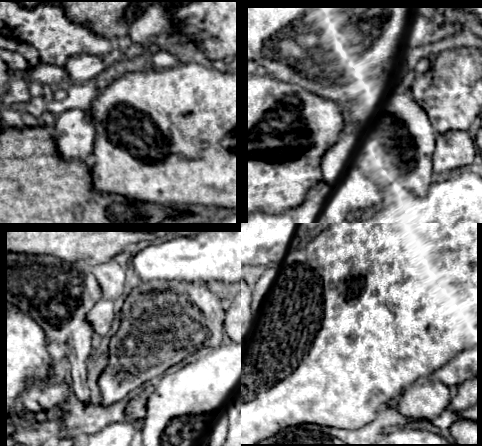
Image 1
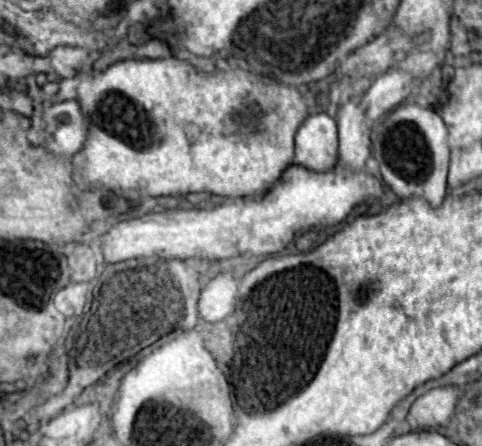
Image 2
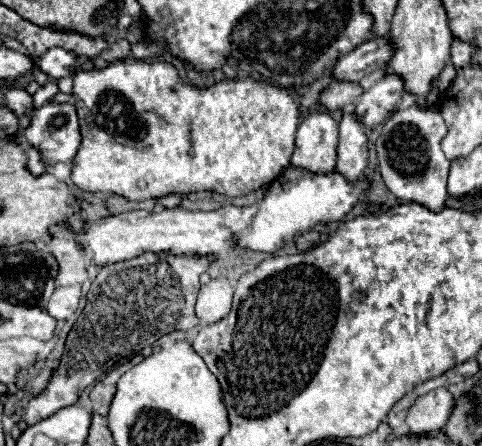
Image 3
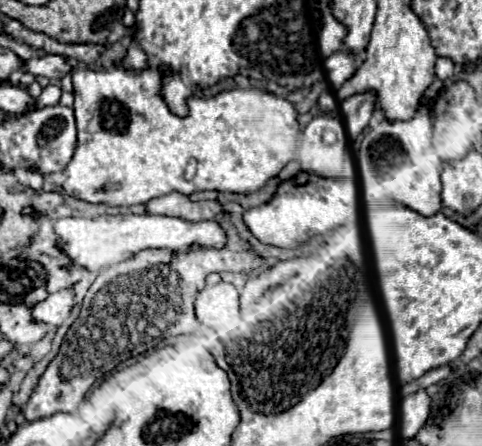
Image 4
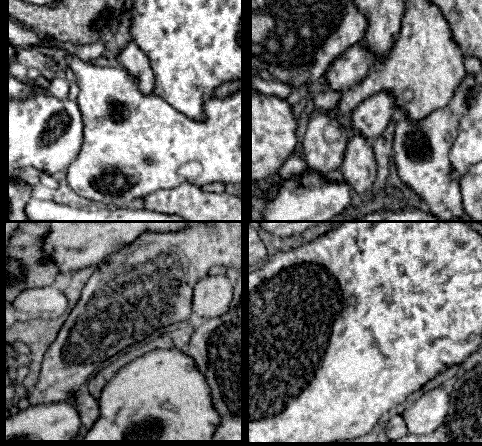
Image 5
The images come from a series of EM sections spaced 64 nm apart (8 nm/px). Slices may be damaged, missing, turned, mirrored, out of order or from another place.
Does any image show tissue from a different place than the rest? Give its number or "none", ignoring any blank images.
none

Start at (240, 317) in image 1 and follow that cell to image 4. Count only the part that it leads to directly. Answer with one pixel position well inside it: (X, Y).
(216, 306)

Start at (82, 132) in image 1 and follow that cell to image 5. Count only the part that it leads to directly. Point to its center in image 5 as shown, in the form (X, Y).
(42, 132)

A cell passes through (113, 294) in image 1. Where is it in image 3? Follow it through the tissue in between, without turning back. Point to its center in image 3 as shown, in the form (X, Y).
(73, 263)

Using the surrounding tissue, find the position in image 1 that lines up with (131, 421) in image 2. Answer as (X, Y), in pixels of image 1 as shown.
(155, 441)

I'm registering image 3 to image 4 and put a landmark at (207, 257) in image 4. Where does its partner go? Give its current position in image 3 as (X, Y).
(204, 255)

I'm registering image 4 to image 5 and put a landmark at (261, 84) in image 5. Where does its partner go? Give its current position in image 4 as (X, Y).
(255, 89)

